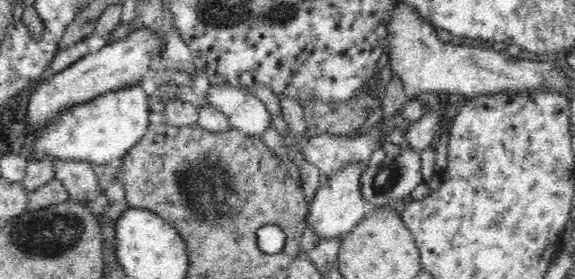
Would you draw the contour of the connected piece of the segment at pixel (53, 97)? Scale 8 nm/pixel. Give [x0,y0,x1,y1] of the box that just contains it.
[29,28,162,134]

